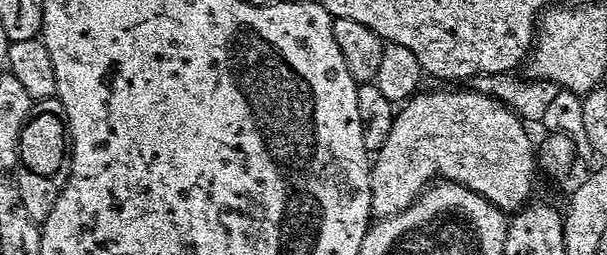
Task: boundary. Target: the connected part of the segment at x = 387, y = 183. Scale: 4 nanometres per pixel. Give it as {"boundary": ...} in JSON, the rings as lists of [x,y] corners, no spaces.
{"boundary":[[[470,89],[425,91],[412,95],[394,112],[389,137],[385,137],[381,149],[374,152],[371,163],[372,212],[379,217],[401,213],[418,200],[428,184],[438,179],[465,185],[465,189],[477,193],[503,211],[518,211],[532,198],[531,190],[537,176],[537,147],[534,142],[531,144],[531,135],[526,131],[524,121],[506,104],[480,92]]]}

